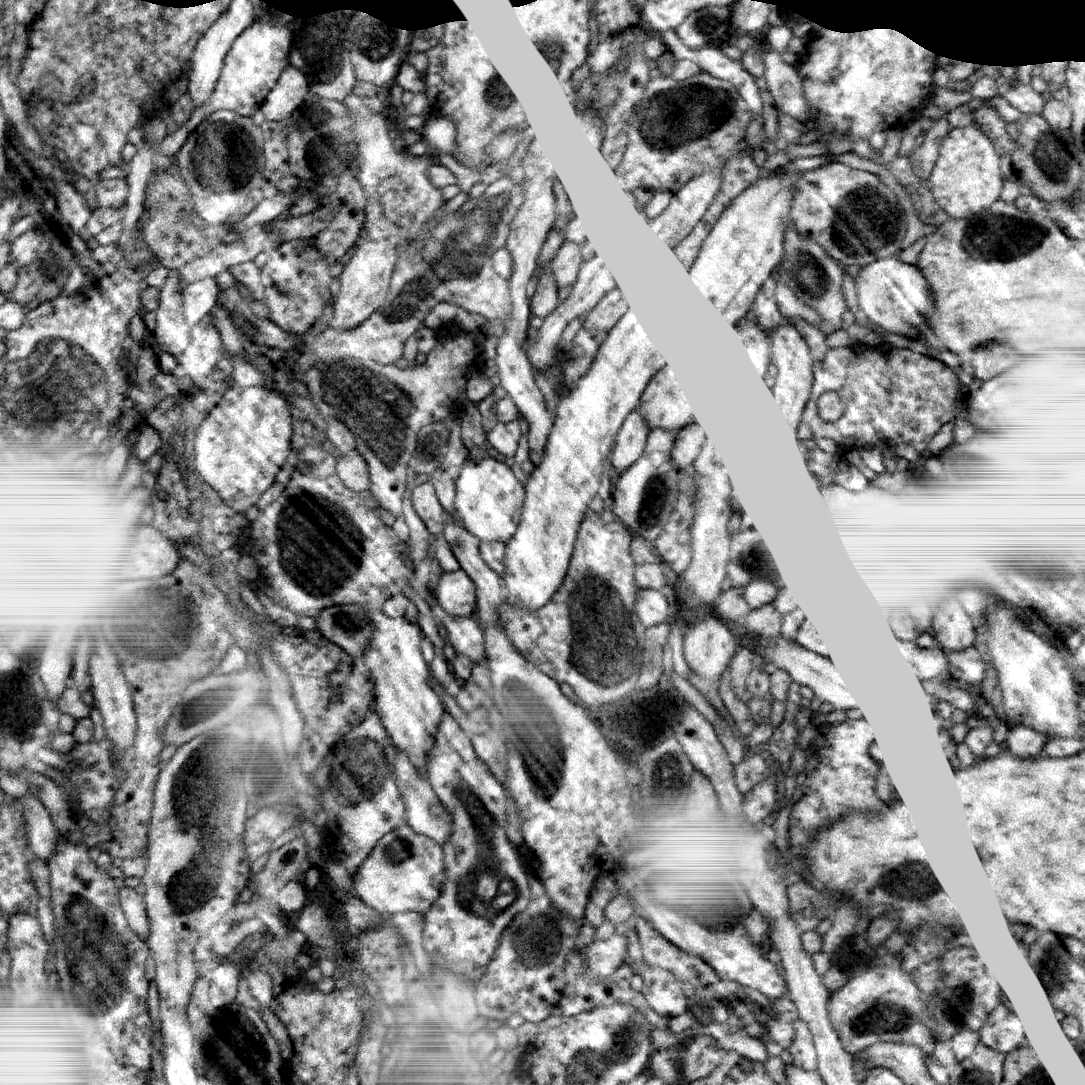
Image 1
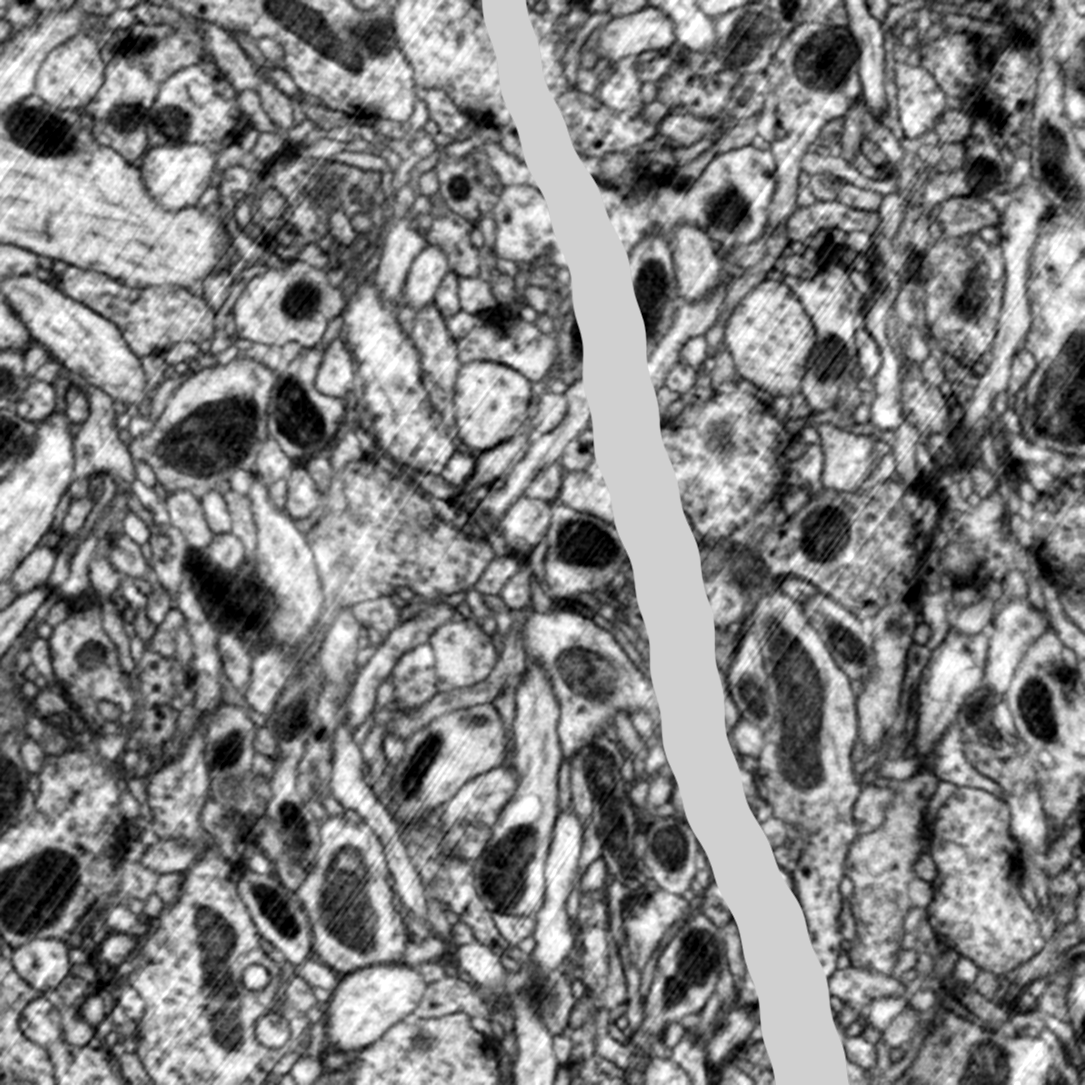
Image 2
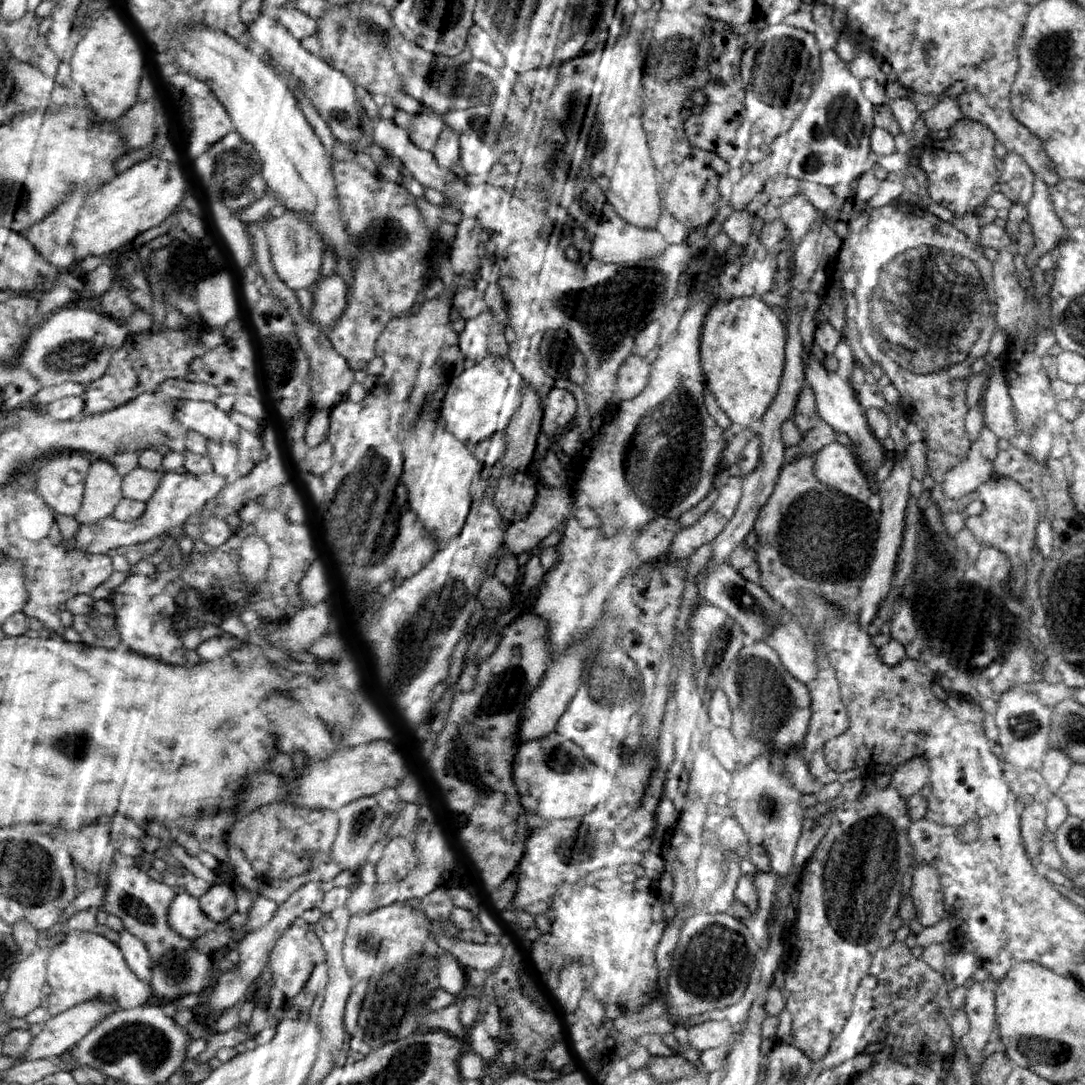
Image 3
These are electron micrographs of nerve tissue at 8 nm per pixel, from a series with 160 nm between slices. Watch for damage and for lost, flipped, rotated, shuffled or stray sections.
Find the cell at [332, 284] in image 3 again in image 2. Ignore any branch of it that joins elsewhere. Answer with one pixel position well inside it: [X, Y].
[334, 377]

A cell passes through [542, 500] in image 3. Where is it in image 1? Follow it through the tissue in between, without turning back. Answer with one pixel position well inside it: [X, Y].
[466, 638]

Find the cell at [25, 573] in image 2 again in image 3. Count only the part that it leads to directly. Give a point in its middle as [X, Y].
[101, 490]

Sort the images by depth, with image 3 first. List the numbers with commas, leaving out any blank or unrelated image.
3, 1, 2

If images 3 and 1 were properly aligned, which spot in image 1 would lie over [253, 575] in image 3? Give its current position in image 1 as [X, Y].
[745, 709]

